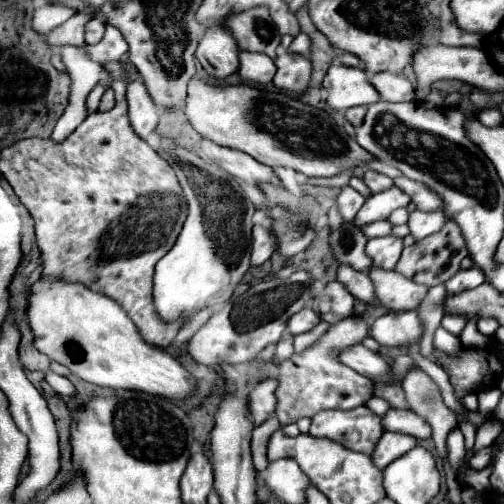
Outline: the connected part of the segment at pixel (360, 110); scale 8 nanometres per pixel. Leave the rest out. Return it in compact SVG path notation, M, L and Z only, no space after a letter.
M358 106L358 108L350 108L348 112L346 112L346 120L354 126L354 128L358 128L360 124L362 124L362 120L364 120L364 114L366 114L366 106Z

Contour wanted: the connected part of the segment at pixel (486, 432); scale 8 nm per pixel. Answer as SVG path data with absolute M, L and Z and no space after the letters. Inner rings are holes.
M488 418L488 420L484 422L484 426L480 426L480 430L476 430L476 444L474 444L474 450L466 454L466 462L468 462L468 458L470 458L476 450L480 450L480 448L484 448L484 446L492 446L492 442L494 442L500 434L502 434L502 424L500 424L498 420L494 420L494 418Z

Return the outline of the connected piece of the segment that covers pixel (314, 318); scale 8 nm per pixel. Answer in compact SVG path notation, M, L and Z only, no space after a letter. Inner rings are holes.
M304 308L304 310L300 310L298 314L294 314L294 316L288 320L286 328L288 328L292 334L302 334L302 332L308 332L312 326L316 326L318 322L320 322L320 316L318 316L314 310Z

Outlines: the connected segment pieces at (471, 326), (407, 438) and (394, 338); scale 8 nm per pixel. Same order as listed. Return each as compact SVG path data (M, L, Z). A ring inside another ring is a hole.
M472 318L472 320L466 324L466 328L462 330L462 334L460 334L460 342L462 342L466 348L470 348L470 346L482 346L482 344L488 342L488 336L478 334L476 320L478 320L478 318Z
M386 430L386 434L382 434L382 438L378 440L378 444L376 444L376 448L374 448L370 458L380 470L384 470L392 460L400 458L402 454L406 454L414 446L416 446L416 438L414 436Z
M388 312L376 318L370 336L380 346L406 346L422 338L422 324L418 312Z

